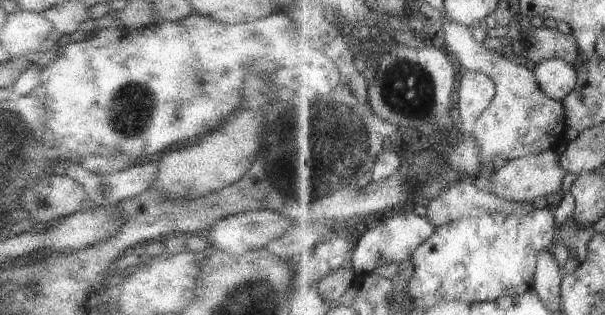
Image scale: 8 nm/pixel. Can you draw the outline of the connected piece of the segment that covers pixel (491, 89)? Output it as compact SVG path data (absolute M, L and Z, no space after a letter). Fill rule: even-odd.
M468 70L459 80L459 93L458 117L461 118L462 129L473 133L477 119L497 96L497 83L488 74Z

